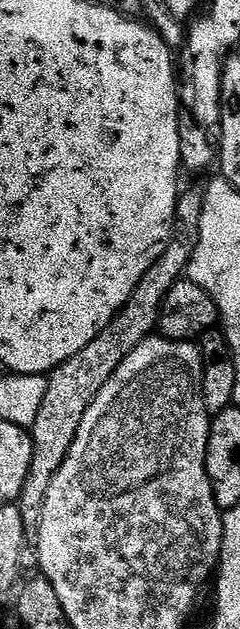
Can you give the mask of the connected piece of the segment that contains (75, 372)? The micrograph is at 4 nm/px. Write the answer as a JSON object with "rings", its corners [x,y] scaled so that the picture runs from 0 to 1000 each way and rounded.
{"rings":[[[763,300],[742,312],[742,329],[725,339],[725,351],[708,367],[708,378],[692,383],[683,401],[600,432],[583,452],[550,464],[550,471],[492,491],[492,501],[421,525],[317,566],[267,572],[267,579],[213,590],[200,618],[167,642],[163,660],[125,680],[138,700],[138,722],[117,758],[100,763],[88,785],[67,793],[75,812],[96,822],[100,860],[83,871],[79,905],[108,913],[158,906],[163,900],[163,843],[167,827],[179,824],[183,795],[196,793],[204,771],[217,760],[246,749],[250,738],[283,725],[300,706],[317,700],[317,687],[333,687],[333,668],[350,668],[350,655],[400,636],[417,617],[450,610],[467,591],[500,585],[508,574],[563,556],[608,537],[654,526],[667,490],[683,483],[683,471],[700,471],[700,458],[733,452],[742,444],[788,431],[792,415],[817,401],[817,388],[833,382],[833,343],[842,342],[846,304]]]}

